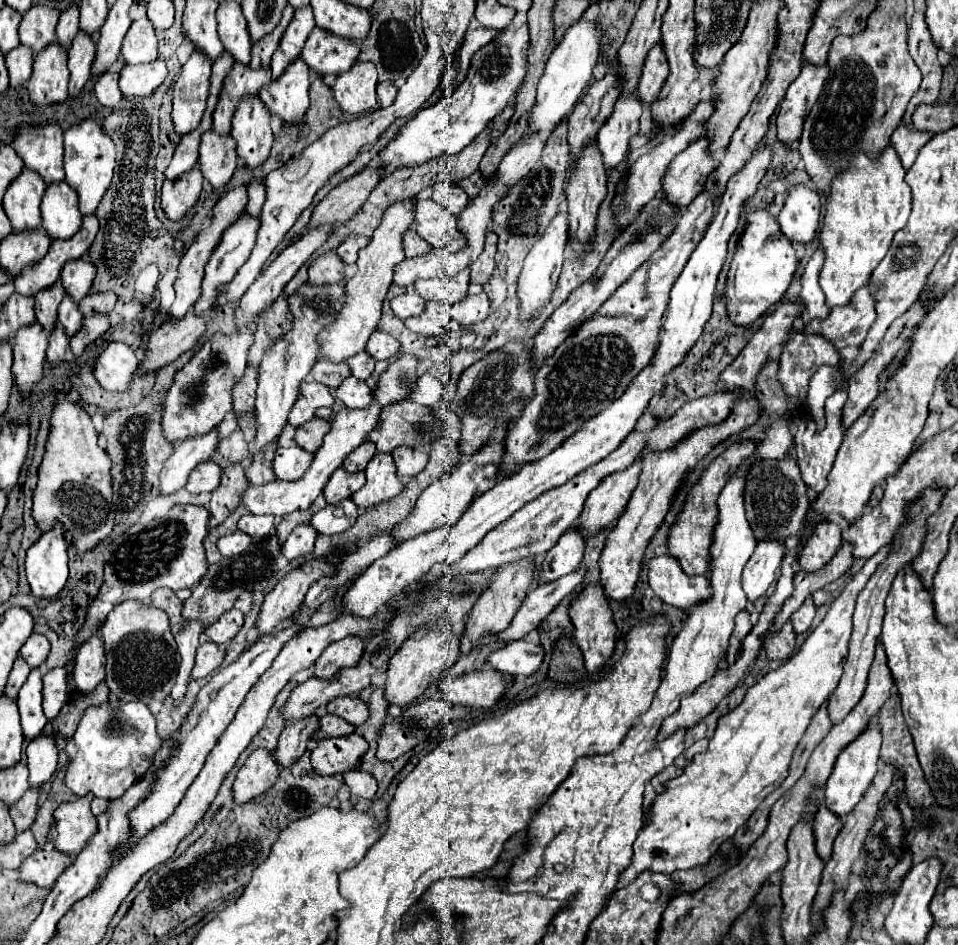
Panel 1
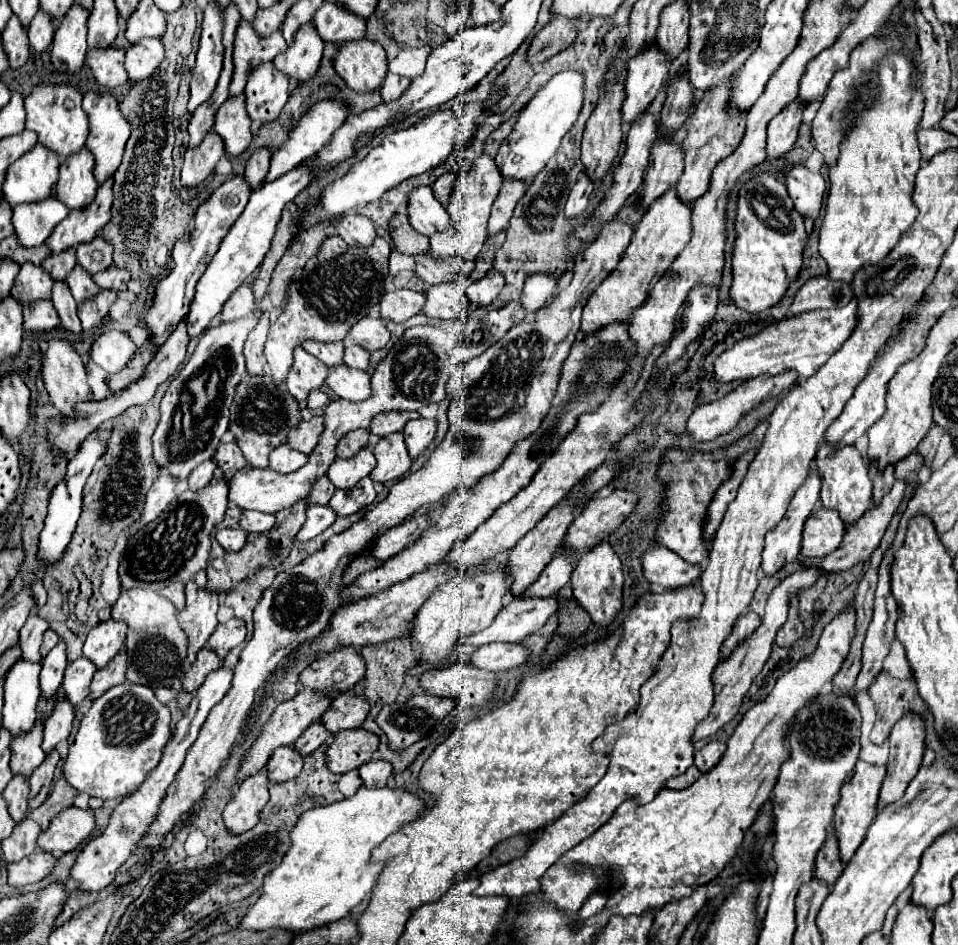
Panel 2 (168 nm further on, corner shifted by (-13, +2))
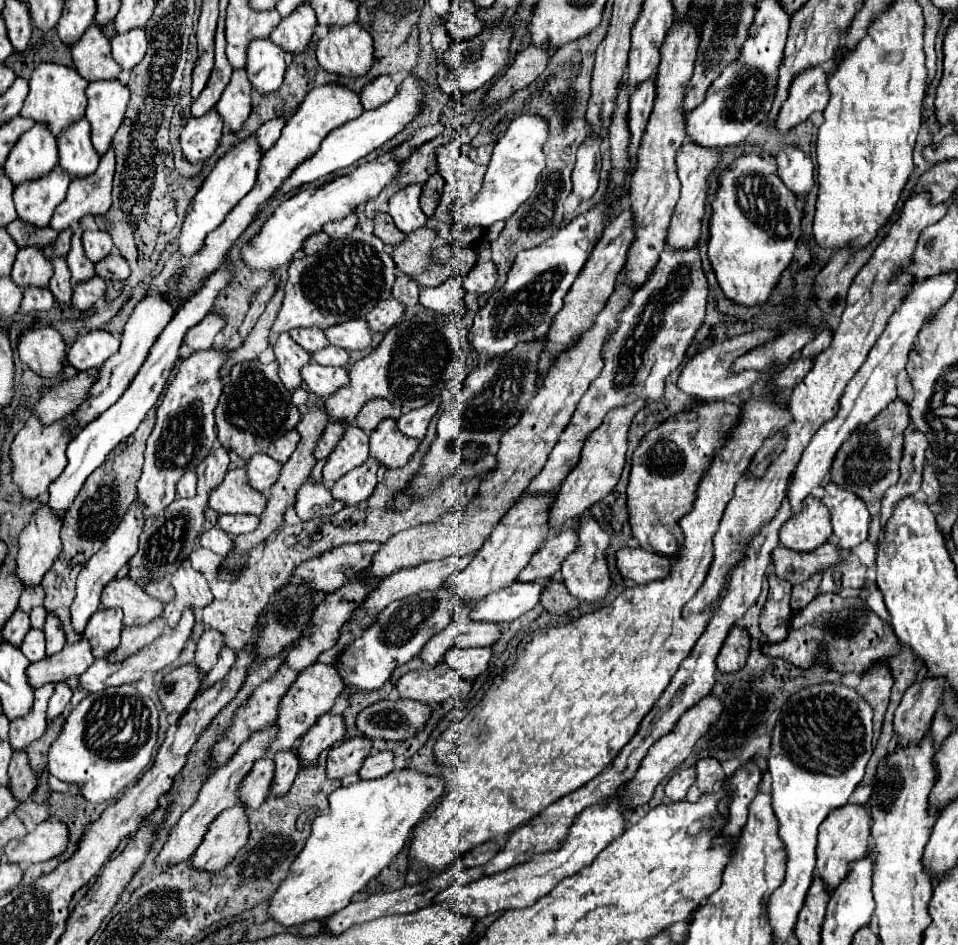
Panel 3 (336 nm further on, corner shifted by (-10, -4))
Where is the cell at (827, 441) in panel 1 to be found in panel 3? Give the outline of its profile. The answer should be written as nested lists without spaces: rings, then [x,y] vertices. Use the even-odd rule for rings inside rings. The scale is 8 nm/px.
[[[827,483],[825,497],[821,503],[831,513],[831,525],[833,535],[839,537],[839,547],[845,551],[851,551],[859,543],[867,539],[869,533],[869,513],[867,507],[857,495],[851,491],[841,491],[841,487]]]

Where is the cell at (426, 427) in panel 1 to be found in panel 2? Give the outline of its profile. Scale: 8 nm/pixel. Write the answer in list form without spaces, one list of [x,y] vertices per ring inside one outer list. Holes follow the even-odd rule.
[[[412,411],[412,413],[388,413],[388,415],[382,415],[376,417],[376,421],[372,421],[370,425],[370,433],[378,435],[378,437],[386,437],[386,435],[392,435],[392,433],[400,433],[404,431],[404,425],[410,421],[410,419],[420,419],[422,415],[418,411]]]

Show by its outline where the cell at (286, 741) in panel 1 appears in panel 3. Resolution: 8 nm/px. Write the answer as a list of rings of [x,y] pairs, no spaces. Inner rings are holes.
[[[261,757],[239,785],[237,799],[247,809],[257,809],[269,797],[269,779],[273,779],[273,759]]]

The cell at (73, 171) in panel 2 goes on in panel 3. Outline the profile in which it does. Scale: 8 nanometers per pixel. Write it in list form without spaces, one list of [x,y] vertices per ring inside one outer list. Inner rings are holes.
[[[81,117],[77,123],[71,123],[59,137],[59,165],[73,177],[73,175],[91,175],[97,169],[99,155],[93,149],[89,137],[89,121]]]

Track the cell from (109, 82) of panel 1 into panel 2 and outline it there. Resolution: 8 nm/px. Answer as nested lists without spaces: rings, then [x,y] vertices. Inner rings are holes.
[[[94,49],[88,51],[86,63],[90,65],[96,81],[106,89],[120,89],[128,85],[128,75],[124,69],[124,49]]]

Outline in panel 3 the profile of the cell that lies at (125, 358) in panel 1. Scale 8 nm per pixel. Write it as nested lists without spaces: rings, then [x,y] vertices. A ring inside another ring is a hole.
[[[103,329],[89,331],[73,339],[71,347],[65,353],[65,361],[73,365],[77,371],[87,371],[99,367],[105,359],[117,353],[117,347],[119,347],[119,339],[113,337],[111,333]]]

